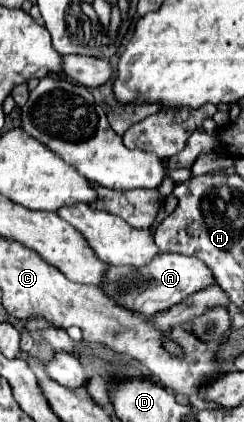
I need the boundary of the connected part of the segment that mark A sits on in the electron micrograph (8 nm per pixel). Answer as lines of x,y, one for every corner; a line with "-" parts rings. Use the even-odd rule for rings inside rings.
158,254
148,266
130,268
130,266
110,266
102,284
102,292
114,298
120,306
134,310
142,316
154,316
158,312
168,310
174,304
180,304
194,292
200,292
212,286
216,280
210,274
208,266
194,258
182,254

